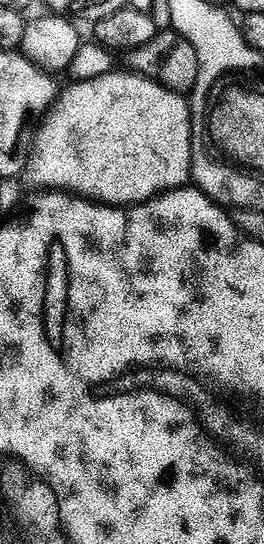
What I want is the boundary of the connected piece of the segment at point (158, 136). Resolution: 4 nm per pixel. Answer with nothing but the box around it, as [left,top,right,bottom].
[35,69,193,209]

